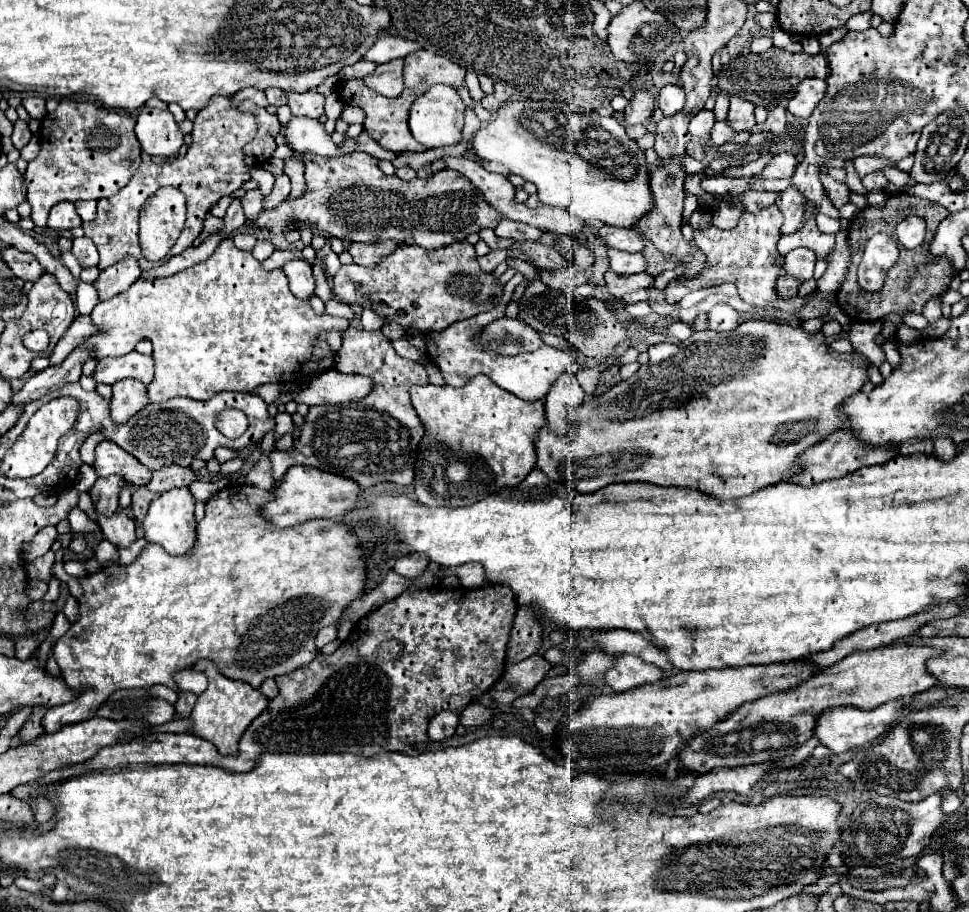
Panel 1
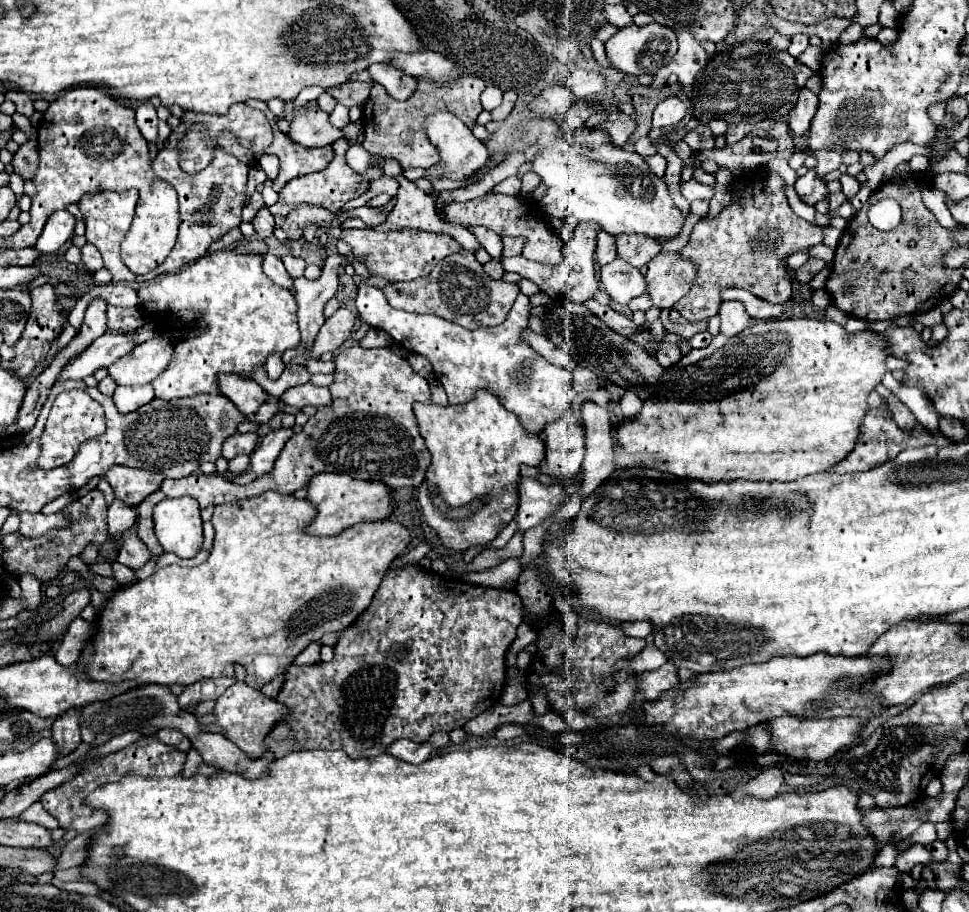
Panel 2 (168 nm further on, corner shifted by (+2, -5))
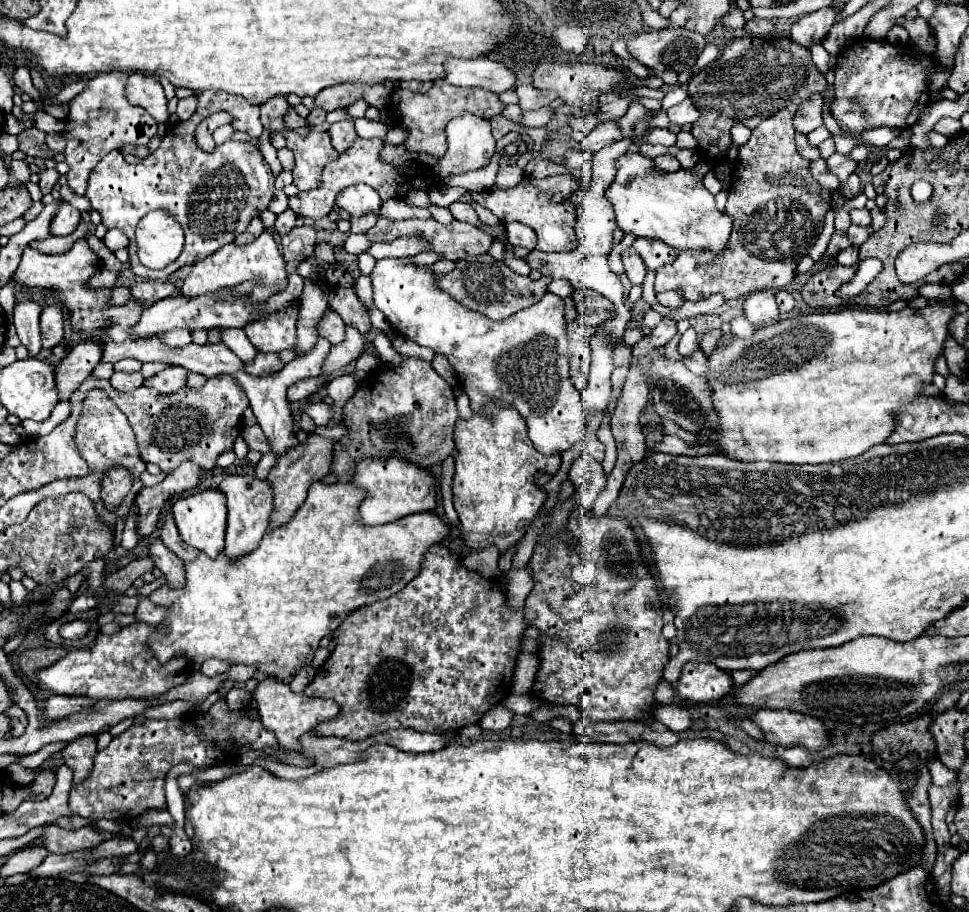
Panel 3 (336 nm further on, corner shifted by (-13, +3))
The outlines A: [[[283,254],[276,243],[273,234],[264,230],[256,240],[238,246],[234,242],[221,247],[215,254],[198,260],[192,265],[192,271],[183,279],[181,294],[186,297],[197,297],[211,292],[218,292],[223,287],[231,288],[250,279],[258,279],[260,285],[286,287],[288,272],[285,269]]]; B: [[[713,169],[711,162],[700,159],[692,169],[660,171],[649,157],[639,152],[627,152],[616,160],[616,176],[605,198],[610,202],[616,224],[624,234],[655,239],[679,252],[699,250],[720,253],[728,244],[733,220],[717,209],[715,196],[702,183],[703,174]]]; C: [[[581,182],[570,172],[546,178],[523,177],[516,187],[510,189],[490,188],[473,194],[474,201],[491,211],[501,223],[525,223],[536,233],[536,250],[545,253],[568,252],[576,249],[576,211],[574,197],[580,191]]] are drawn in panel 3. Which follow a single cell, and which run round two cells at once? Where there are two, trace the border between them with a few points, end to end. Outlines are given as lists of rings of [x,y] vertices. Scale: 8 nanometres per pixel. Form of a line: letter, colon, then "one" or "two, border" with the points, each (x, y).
A: one
B: one
C: one

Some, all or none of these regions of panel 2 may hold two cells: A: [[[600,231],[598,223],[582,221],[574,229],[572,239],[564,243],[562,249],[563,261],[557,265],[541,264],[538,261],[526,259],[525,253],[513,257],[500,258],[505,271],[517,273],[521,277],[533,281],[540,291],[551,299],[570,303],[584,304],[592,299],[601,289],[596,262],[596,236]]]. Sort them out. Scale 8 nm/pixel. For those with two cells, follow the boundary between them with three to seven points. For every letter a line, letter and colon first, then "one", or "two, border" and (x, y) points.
A: one

